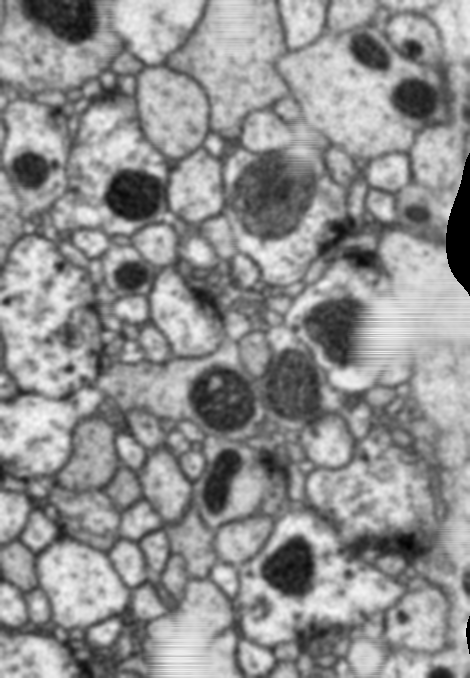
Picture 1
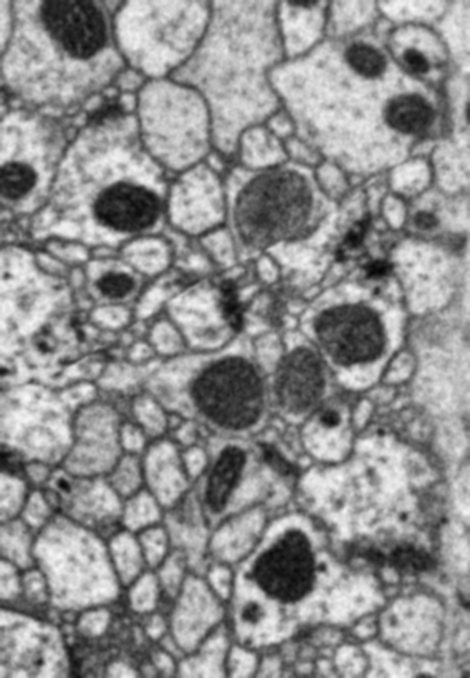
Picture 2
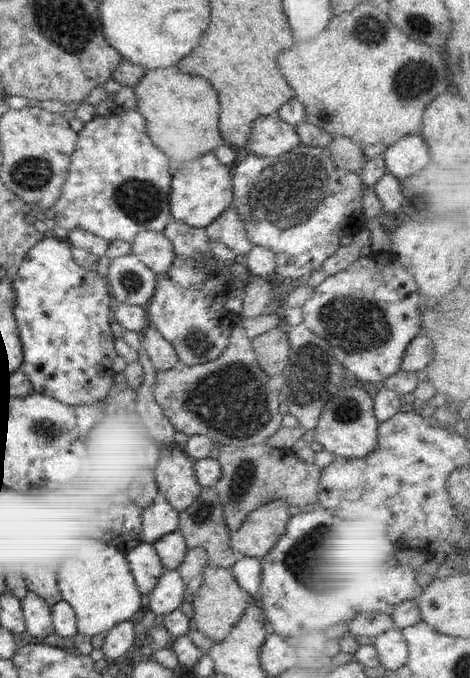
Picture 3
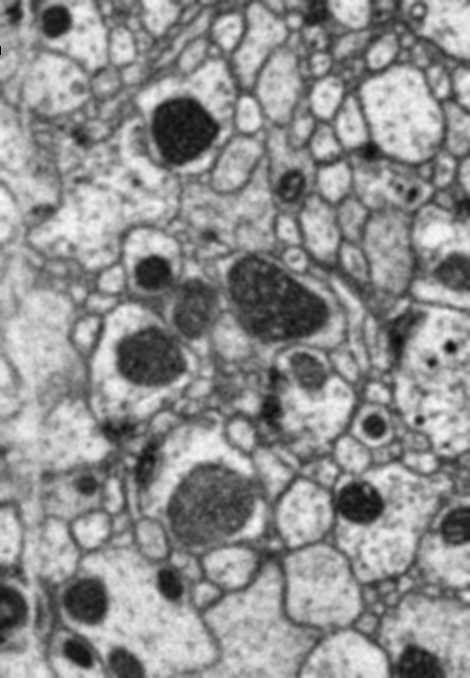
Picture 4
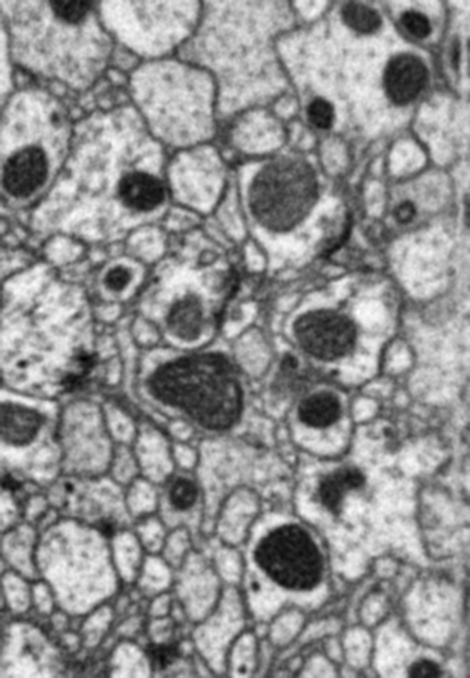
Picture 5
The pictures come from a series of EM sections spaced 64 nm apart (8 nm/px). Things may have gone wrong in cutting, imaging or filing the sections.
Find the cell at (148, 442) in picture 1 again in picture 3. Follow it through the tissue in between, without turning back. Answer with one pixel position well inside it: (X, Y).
(156, 426)

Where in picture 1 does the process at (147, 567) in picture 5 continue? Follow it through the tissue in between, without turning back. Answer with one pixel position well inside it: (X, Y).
(145, 606)

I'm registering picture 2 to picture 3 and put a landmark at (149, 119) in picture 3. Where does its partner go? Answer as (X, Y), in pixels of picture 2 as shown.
(146, 125)

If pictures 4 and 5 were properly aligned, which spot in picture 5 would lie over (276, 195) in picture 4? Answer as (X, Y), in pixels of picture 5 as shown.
(197, 490)

